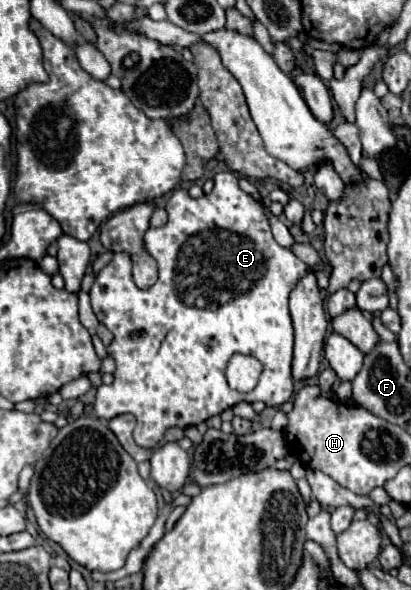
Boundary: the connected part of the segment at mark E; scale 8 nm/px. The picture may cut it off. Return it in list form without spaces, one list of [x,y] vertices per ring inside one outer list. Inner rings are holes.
[[[234,172],[216,174],[214,190],[202,198],[190,198],[186,188],[176,188],[166,202],[166,212],[168,222],[160,228],[148,228],[144,234],[144,248],[160,268],[158,282],[150,290],[132,286],[128,254],[118,252],[96,276],[90,290],[96,318],[114,334],[108,354],[116,360],[114,382],[110,386],[100,386],[96,392],[94,416],[112,420],[124,412],[134,414],[138,422],[134,440],[144,448],[154,448],[170,426],[194,426],[242,400],[262,400],[266,406],[274,408],[292,396],[294,330],[288,314],[288,296],[296,286],[296,280],[300,280],[300,276],[308,270],[302,260],[274,240],[262,206],[240,190],[238,176]],[[130,332],[142,334],[130,338]],[[238,352],[258,358],[264,366],[256,390],[248,394],[234,392],[224,376],[230,356]]]

